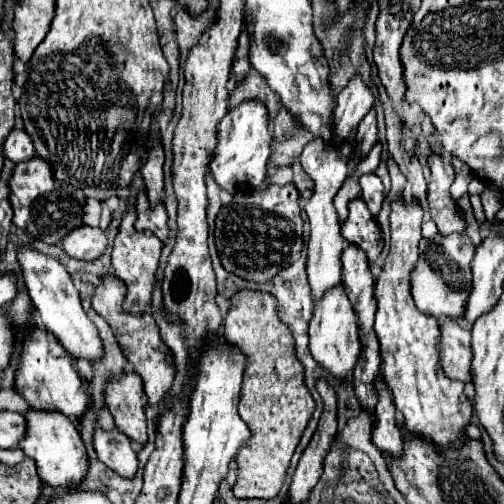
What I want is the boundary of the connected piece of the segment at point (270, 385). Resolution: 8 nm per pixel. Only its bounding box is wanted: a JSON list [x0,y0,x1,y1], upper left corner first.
[224,289,314,499]

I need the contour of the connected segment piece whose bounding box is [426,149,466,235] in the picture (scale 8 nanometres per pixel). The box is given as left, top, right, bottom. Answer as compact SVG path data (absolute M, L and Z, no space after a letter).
M430 149L428 169L430 169L430 183L428 183L426 199L428 199L432 221L438 225L438 231L442 235L464 233L466 225L456 215L454 201L450 199L450 185L454 183L452 163L446 163L440 153L434 153Z

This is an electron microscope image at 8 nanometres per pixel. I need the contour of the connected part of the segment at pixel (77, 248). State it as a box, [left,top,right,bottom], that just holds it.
[62,227,106,261]

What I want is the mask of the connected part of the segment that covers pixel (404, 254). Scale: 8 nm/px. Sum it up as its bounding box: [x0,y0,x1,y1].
[374,199,472,447]

